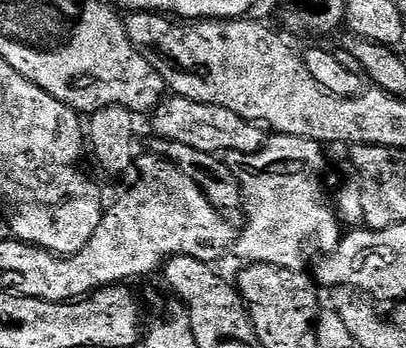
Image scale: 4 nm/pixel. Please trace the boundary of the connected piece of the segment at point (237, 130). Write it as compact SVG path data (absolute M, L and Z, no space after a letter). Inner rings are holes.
M174 97L172 101L166 103L167 110L155 122L156 133L160 137L185 144L198 152L216 156L257 154L267 146L265 141L267 134L262 127L235 116L235 112L227 112L227 108L219 108L213 104L199 104L186 98Z

